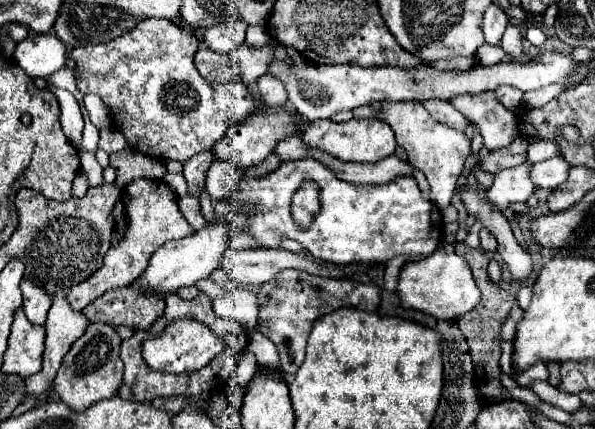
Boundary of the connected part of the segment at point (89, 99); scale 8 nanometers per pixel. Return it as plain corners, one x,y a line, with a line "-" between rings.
86,94
84,96
84,106
88,110
88,116
92,120
94,126
98,128
104,128
104,126
110,126
110,110
104,106
104,102
100,102
100,98
96,94

